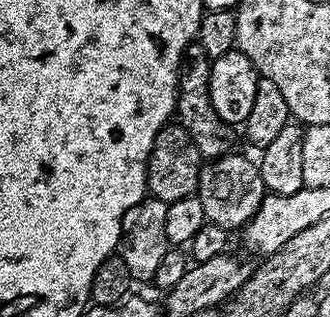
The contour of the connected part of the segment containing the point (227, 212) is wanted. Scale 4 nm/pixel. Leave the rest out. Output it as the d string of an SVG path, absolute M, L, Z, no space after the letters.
M238 151L208 160L199 170L197 195L201 199L201 207L205 207L205 215L210 224L228 231L242 230L259 210L265 196L259 166Z

